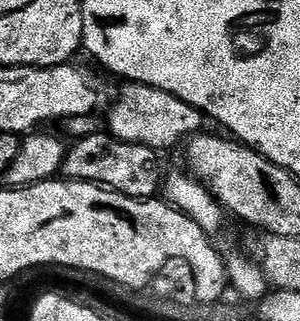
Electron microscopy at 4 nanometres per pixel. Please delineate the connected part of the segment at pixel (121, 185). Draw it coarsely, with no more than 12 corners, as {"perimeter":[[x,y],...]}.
{"perimeter":[[90,134],[60,174],[129,198],[164,186],[159,151]]}

